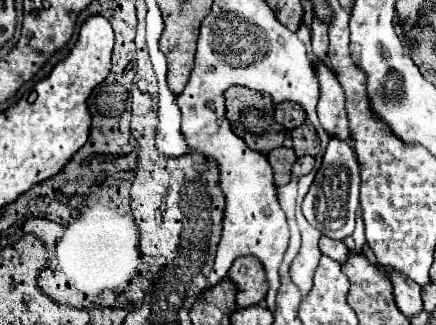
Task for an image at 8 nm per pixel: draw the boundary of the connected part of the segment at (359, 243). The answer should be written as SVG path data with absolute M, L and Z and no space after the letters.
M360 211L356 215L356 229L352 233L352 239L354 239L354 253L362 255L364 253L364 245L366 245L366 237L364 237L364 223L362 223L362 213Z

